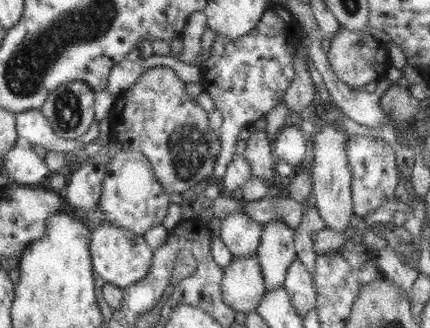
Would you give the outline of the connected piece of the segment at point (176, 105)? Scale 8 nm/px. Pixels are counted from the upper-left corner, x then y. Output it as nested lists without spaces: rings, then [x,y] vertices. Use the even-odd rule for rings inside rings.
[[[155,66],[149,69],[144,69],[142,74],[138,77],[138,80],[129,88],[126,89],[121,95],[118,95],[115,100],[115,105],[113,105],[113,110],[108,115],[110,127],[110,139],[111,143],[119,143],[121,145],[122,152],[140,152],[145,155],[151,164],[153,173],[156,175],[158,182],[162,185],[162,188],[166,191],[167,194],[170,193],[182,193],[187,191],[190,187],[193,187],[196,183],[203,181],[203,179],[212,176],[214,172],[214,163],[219,155],[221,149],[220,142],[220,132],[213,131],[212,128],[209,128],[209,117],[208,113],[203,110],[196,98],[190,95],[185,91],[185,82],[183,82],[179,76],[175,74],[175,71],[172,68],[167,66]]]

